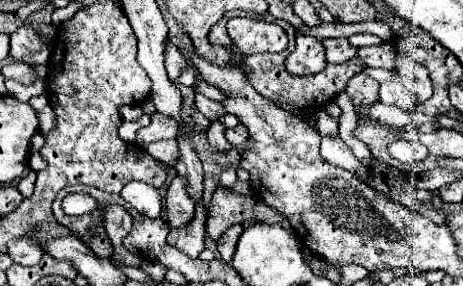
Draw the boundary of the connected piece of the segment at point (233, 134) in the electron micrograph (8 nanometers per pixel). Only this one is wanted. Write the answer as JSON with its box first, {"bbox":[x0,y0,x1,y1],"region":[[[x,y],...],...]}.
{"bbox":[226,123,248,147],"region":[[[240,123],[238,127],[226,129],[226,139],[228,139],[228,143],[230,143],[230,145],[238,147],[238,145],[242,145],[242,143],[248,139],[248,131],[246,131],[246,127]]]}

